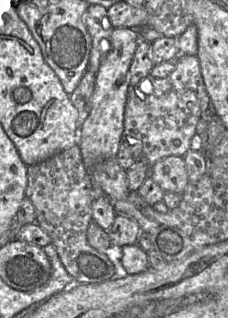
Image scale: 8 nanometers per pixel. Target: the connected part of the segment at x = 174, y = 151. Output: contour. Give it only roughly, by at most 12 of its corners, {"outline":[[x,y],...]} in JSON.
{"outline":[[198,57],[129,86],[123,138],[183,157],[210,105]]}

